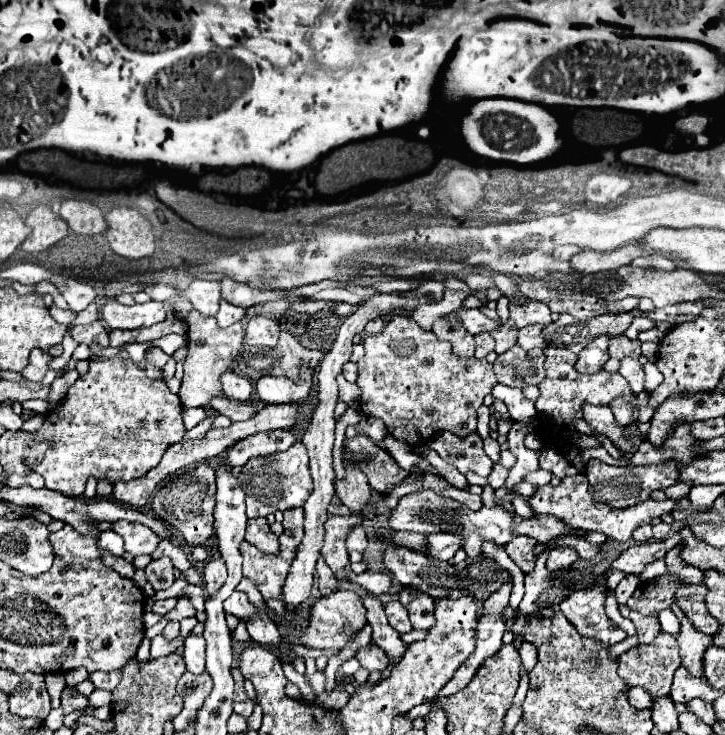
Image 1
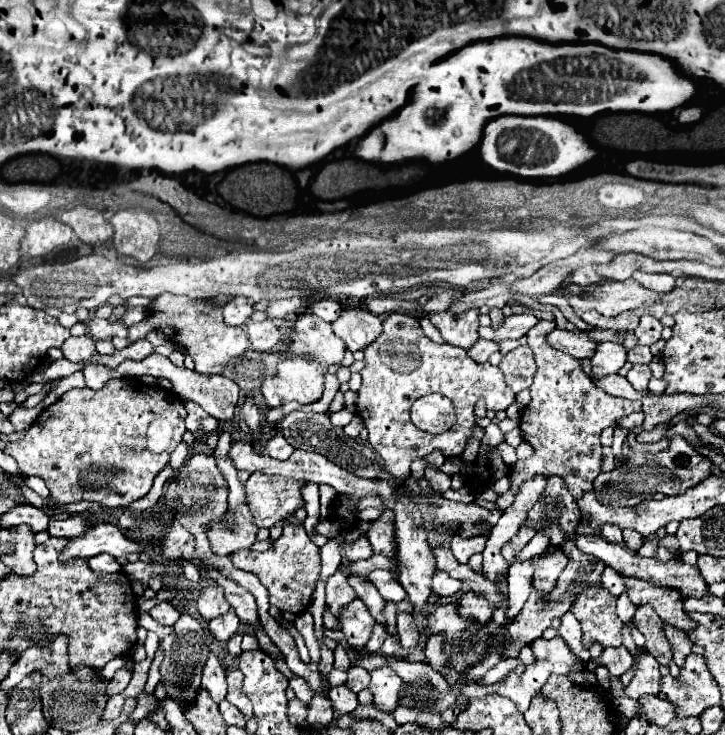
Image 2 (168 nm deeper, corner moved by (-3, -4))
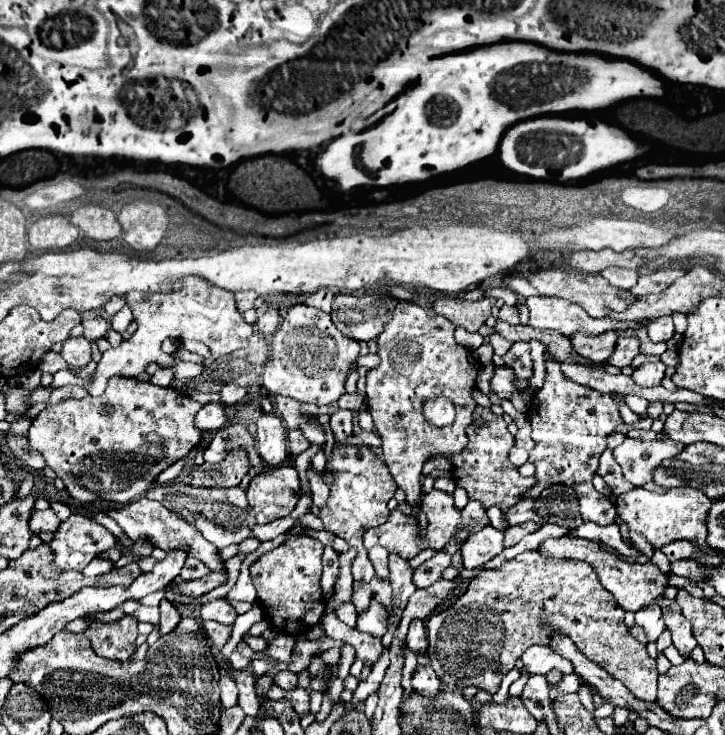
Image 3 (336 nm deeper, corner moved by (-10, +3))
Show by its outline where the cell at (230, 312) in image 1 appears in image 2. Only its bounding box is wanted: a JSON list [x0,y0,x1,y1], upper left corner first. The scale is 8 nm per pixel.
[223,298,253,326]

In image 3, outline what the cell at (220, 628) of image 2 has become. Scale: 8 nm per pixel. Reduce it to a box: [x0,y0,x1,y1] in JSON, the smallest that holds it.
[202,621,232,651]

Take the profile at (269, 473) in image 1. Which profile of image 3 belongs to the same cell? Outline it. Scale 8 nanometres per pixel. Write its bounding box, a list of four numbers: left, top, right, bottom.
[246,467,298,525]

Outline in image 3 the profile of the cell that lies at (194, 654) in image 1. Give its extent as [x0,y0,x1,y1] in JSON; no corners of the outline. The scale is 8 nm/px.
[220,675,238,709]

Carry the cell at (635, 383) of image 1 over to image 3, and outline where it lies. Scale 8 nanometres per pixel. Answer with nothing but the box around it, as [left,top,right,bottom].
[632,361,666,387]

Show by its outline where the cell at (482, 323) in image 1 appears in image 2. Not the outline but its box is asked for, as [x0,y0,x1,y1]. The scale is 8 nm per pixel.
[479,314,539,342]

